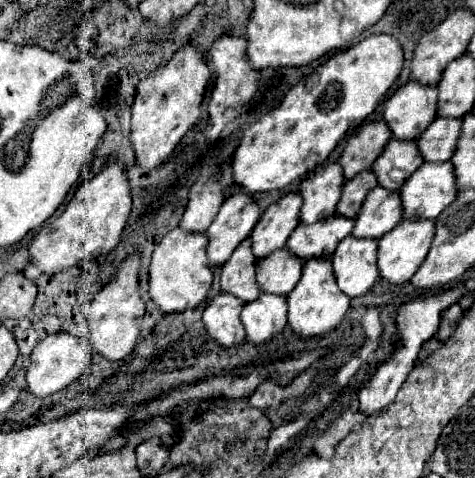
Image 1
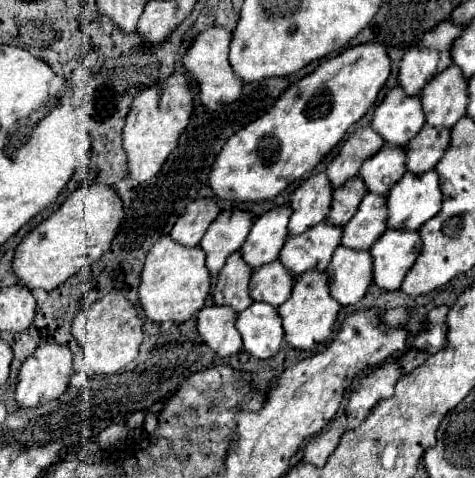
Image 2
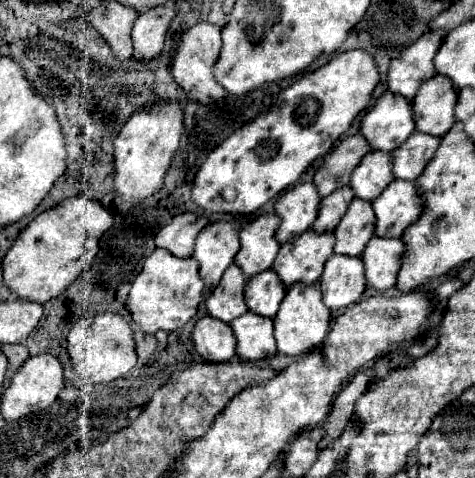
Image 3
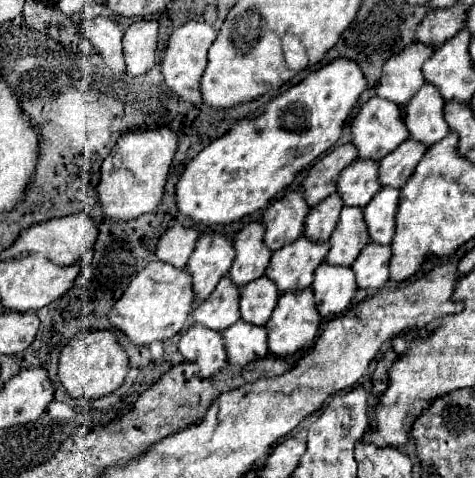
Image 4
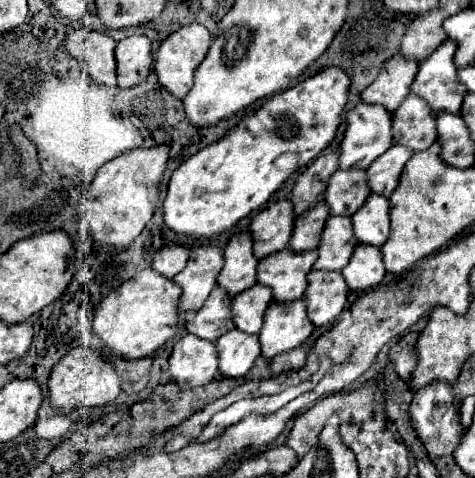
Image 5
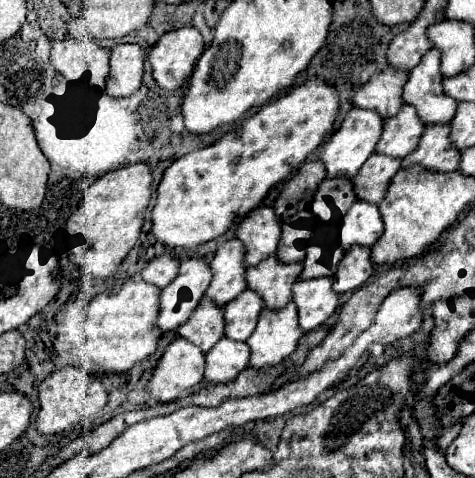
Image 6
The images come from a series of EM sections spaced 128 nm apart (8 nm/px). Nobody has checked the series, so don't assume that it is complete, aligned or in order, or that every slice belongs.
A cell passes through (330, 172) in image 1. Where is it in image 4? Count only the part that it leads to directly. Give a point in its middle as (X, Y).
(284, 220)

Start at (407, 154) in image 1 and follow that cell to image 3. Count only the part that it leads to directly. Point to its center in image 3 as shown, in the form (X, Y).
(373, 177)

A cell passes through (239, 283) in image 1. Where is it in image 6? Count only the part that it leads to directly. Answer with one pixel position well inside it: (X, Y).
(206, 327)

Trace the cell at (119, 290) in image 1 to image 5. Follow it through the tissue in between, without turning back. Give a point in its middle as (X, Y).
(84, 379)

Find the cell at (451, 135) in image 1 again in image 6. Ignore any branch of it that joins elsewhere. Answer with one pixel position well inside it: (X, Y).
(371, 183)

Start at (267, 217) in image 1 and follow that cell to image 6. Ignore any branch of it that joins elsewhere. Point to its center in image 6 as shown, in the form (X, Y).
(227, 266)

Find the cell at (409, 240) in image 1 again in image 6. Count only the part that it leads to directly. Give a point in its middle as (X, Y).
(356, 269)

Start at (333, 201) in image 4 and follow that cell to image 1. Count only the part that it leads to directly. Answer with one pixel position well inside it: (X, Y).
(353, 193)

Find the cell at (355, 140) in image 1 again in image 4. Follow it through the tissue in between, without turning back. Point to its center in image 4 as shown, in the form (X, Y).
(321, 181)

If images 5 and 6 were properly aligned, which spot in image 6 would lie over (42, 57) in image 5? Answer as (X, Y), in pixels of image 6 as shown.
(42, 57)

